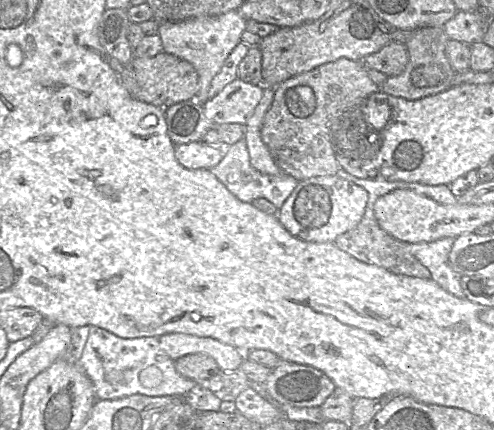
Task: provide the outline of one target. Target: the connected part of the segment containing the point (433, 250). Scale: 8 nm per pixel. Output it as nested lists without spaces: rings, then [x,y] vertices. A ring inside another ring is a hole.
[[[445,237],[432,242],[409,243],[408,251],[431,273],[431,279],[450,294],[465,298],[460,284],[461,276],[449,263],[449,253],[456,237]]]

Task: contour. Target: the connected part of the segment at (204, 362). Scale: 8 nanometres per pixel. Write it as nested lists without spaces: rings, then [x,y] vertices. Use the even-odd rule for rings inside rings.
[[[187,354],[175,360],[175,369],[183,377],[195,381],[197,384],[206,384],[217,375],[220,368],[216,361],[207,354]]]

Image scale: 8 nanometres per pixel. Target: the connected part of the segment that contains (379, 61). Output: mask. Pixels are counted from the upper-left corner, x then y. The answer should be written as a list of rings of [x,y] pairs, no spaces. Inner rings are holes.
[[[390,41],[377,52],[367,55],[363,60],[367,69],[375,69],[387,77],[403,72],[408,63],[408,50],[404,43]]]

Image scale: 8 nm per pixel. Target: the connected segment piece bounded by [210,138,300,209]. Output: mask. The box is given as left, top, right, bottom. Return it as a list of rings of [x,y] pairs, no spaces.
[[[244,138],[237,143],[224,148],[224,158],[217,166],[210,169],[210,171],[212,171],[232,194],[243,202],[252,203],[258,198],[265,198],[280,209],[300,182],[288,174],[271,176],[256,170],[251,165],[249,152]]]

